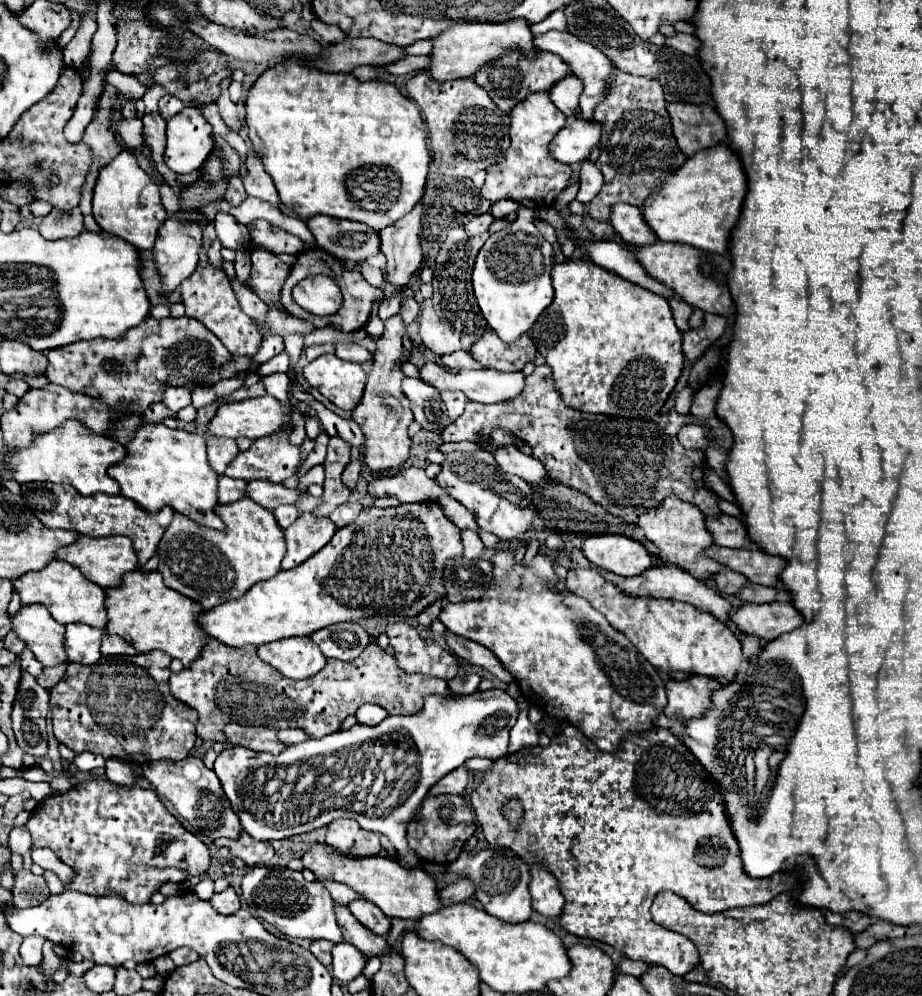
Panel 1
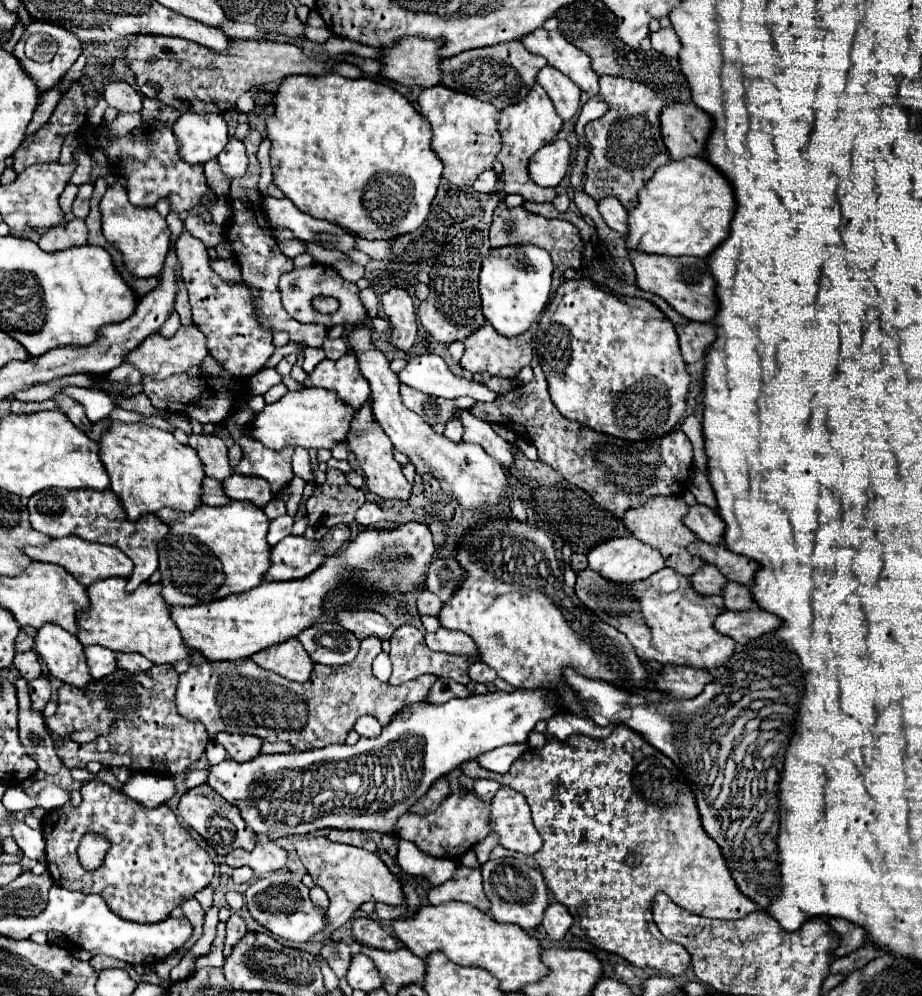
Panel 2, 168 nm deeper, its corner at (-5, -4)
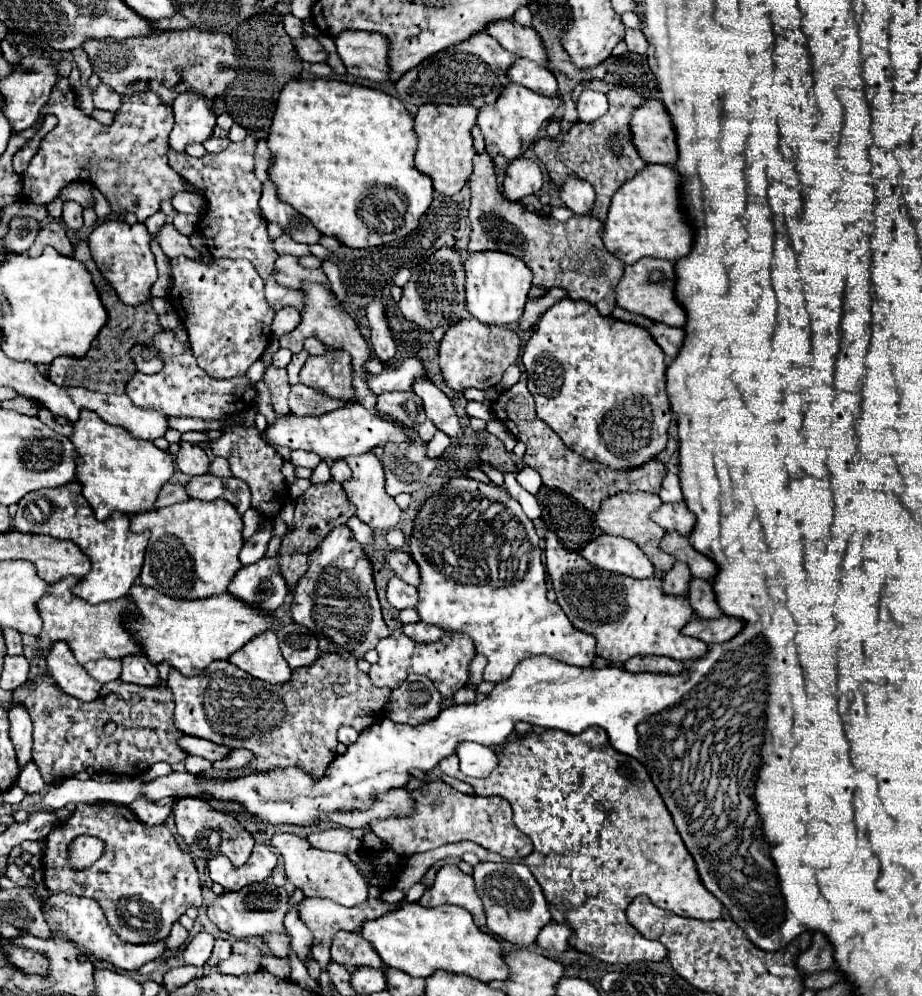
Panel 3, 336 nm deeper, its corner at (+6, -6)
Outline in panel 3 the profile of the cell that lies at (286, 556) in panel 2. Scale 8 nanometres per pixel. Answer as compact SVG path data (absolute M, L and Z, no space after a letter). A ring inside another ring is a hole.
M262 558L236 572L228 586L228 594L246 602L250 608L270 614L284 602L288 588L280 576L276 558Z

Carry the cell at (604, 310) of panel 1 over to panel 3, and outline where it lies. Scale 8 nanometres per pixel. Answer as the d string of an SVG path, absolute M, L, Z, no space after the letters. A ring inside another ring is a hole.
M562 298L540 316L540 324L524 348L522 362L528 374L528 390L536 402L536 416L576 454L614 470L632 470L666 448L672 420L666 396L666 362L664 352L644 328L604 318L584 300Z

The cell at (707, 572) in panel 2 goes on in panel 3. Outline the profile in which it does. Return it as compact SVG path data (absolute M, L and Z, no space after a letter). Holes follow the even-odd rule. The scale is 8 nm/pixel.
M676 562L668 572L662 574L662 590L666 594L684 596L688 592L688 582L692 574L684 562Z

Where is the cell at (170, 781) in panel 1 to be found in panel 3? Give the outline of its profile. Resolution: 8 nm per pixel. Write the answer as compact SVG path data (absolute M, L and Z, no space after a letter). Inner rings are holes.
M180 798L180 800L176 800L174 802L174 820L176 820L178 834L182 836L186 846L190 850L198 852L198 854L222 854L222 856L230 858L230 862L234 866L242 866L252 854L252 848L254 848L252 834L236 818L212 810L200 798Z

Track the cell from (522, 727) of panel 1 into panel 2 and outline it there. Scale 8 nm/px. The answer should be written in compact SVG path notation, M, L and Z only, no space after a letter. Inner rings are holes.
M525 742L525 744L501 746L501 748L497 748L497 750L491 750L491 752L483 754L483 756L479 756L477 762L479 762L483 768L487 768L487 770L493 770L493 772L503 774L503 772L509 770L509 766L511 766L527 748L529 748L527 742Z

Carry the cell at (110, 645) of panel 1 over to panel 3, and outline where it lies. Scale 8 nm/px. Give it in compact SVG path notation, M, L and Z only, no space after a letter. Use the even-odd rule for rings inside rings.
M132 654L122 658L122 682L140 684L140 686L156 686L160 684L158 670L154 664L146 660L144 654Z

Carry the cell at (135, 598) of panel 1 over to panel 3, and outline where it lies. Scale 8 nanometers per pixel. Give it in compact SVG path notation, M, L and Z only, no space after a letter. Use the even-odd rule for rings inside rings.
M66 576L64 580L58 580L56 584L48 586L48 592L36 602L36 610L40 612L42 618L42 632L36 636L36 652L38 656L46 658L48 648L52 648L54 642L64 640L76 660L80 664L86 664L90 660L100 660L100 658L124 658L128 654L140 654L142 650L134 642L126 628L122 626L122 618L128 614L128 608L132 604L130 598L120 598L114 602L104 602L104 604L88 604L82 598L76 598L72 594L72 588L78 584L78 578Z

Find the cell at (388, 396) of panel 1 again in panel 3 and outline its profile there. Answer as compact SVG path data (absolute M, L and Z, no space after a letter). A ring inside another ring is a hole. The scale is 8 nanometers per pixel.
M368 452L364 456L348 456L346 462L352 468L352 476L342 486L344 486L344 492L348 496L348 502L352 502L354 508L356 508L354 516L358 520L362 520L364 524L368 524L370 528L374 528L374 530L390 530L390 528L394 528L400 522L402 510L398 508L394 498L388 496L386 490L384 490L382 462L372 452Z

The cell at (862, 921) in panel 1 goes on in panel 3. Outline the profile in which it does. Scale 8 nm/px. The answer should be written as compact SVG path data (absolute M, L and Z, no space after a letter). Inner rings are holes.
M814 932L812 946L796 958L796 968L800 968L804 974L814 974L834 968L832 944L826 940L824 934Z

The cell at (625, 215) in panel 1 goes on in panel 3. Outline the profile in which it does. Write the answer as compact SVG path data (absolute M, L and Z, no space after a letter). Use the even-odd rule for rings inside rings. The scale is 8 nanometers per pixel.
M568 178L560 186L560 200L574 212L574 214L590 214L596 192L590 182L584 182L580 178Z

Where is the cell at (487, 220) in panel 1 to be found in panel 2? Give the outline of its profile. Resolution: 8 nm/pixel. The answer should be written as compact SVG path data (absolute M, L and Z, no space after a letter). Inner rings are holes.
M499 204L493 212L493 222L491 222L491 228L489 228L489 240L491 240L491 248L517 246L517 244L535 244L535 246L547 250L553 258L553 264L555 264L553 278L561 278L565 270L569 270L569 267L575 267L574 262L572 263L571 260L582 259L584 250L584 241L582 243L579 231L573 224L569 224L565 220L547 220L543 216L527 212L521 206L519 208L505 208L503 204ZM569 252L576 254L570 259L570 262Z

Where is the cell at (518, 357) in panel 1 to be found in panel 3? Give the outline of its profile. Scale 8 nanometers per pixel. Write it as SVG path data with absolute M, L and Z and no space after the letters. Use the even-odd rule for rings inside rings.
M474 316L458 320L446 330L438 346L438 364L444 384L454 392L464 392L466 388L492 388L500 382L504 370L516 364L520 352L520 338L508 326L486 326Z

